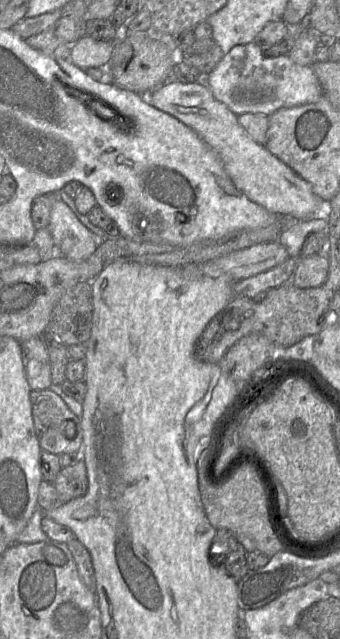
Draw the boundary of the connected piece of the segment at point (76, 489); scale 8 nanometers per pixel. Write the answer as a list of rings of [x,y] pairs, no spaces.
[[[83,460],[62,468],[52,483],[62,502],[83,496],[88,488],[86,465]]]

